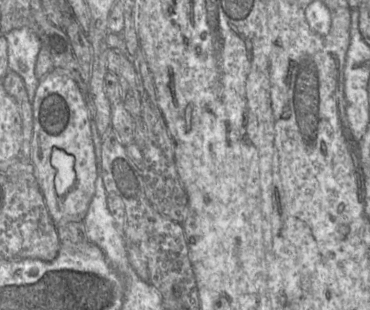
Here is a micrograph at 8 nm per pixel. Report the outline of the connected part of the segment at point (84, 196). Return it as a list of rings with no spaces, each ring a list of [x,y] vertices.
[[[53,69],[39,81],[32,109],[31,162],[49,213],[55,224],[84,221],[98,175],[85,97],[70,73]]]

